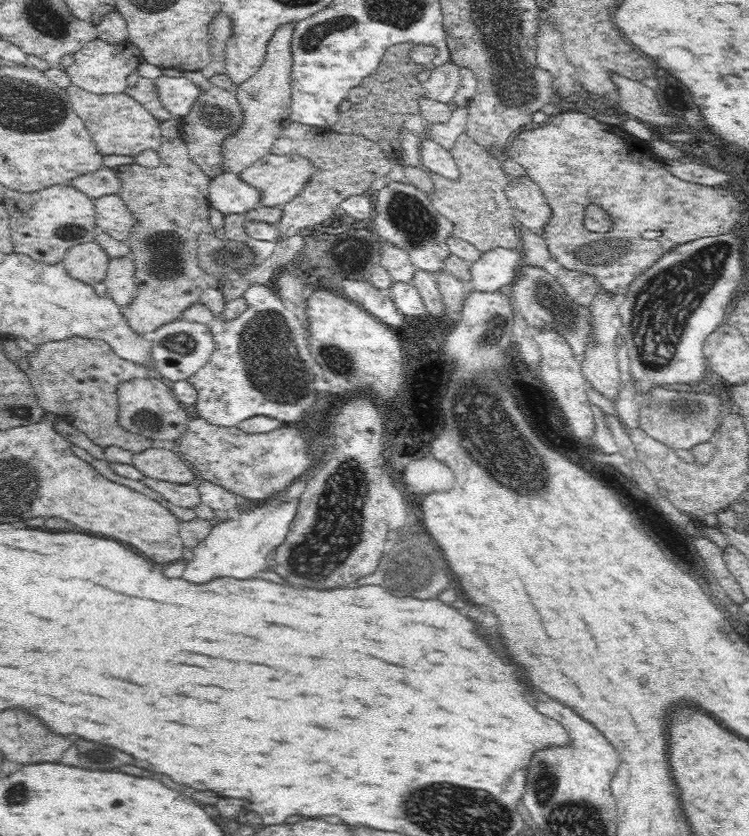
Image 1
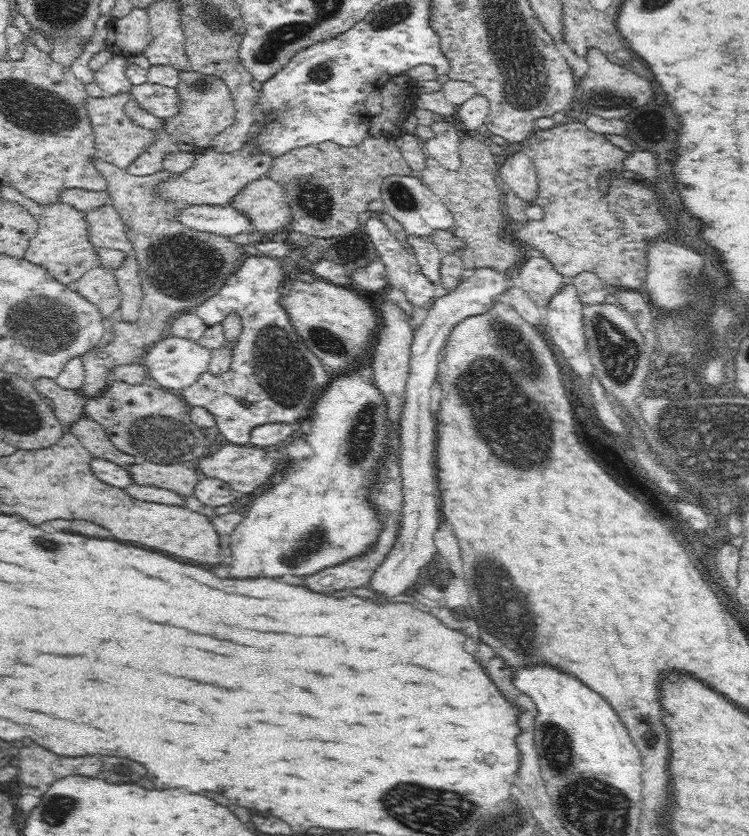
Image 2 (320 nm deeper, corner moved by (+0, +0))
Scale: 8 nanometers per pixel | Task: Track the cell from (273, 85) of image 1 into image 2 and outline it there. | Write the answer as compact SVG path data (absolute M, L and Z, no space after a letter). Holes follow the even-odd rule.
M262 111L253 119L248 138L238 149L230 152L217 152L209 148L205 152L195 152L196 160L192 166L185 172L182 172L162 184L156 186L158 194L166 198L168 202L180 202L185 206L193 204L217 204L230 205L233 196L236 196L250 181L266 175L271 164L274 162L274 156L270 152L260 152L256 148L256 136L260 130L268 128L270 122L274 122L272 112Z

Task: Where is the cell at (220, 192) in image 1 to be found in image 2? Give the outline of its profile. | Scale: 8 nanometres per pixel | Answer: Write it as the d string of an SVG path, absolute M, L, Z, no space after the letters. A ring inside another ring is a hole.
M231 204L188 205L177 220L192 229L228 238L252 229L251 219Z

